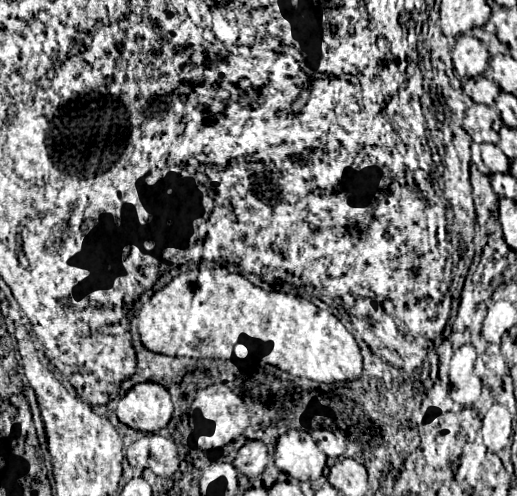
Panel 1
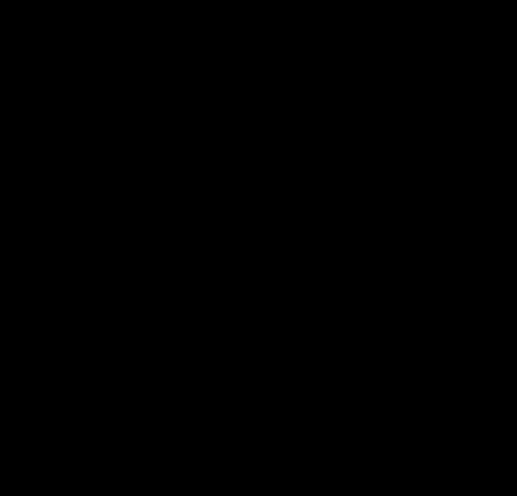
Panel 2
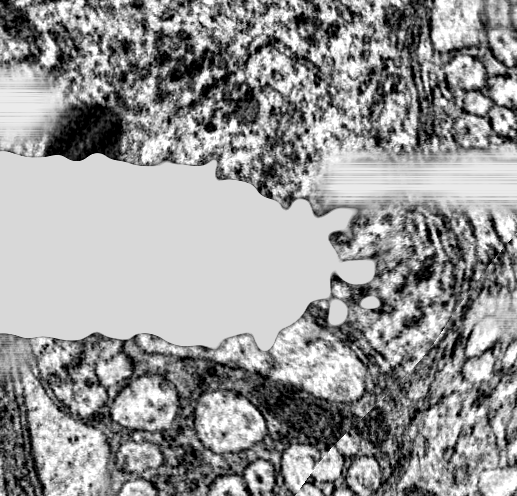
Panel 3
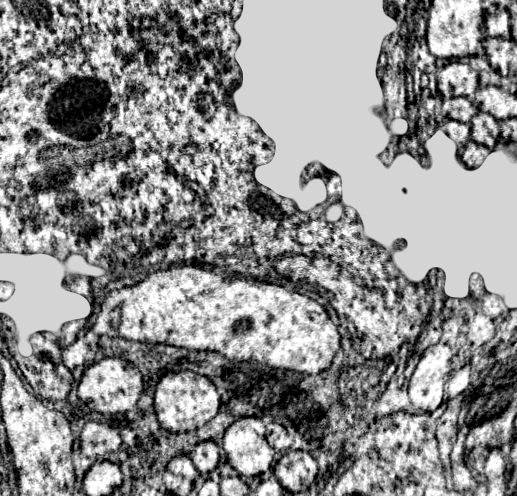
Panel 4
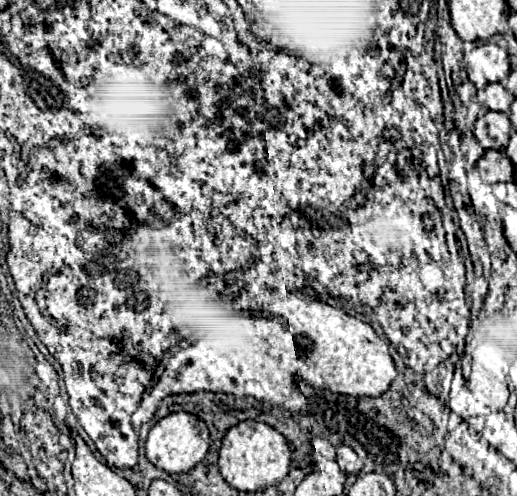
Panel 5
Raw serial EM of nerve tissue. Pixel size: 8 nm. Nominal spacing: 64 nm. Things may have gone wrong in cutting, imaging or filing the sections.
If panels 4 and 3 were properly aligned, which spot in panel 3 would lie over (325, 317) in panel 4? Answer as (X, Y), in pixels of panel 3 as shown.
(347, 346)

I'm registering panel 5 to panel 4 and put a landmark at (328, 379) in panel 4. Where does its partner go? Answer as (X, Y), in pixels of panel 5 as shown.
(391, 401)

